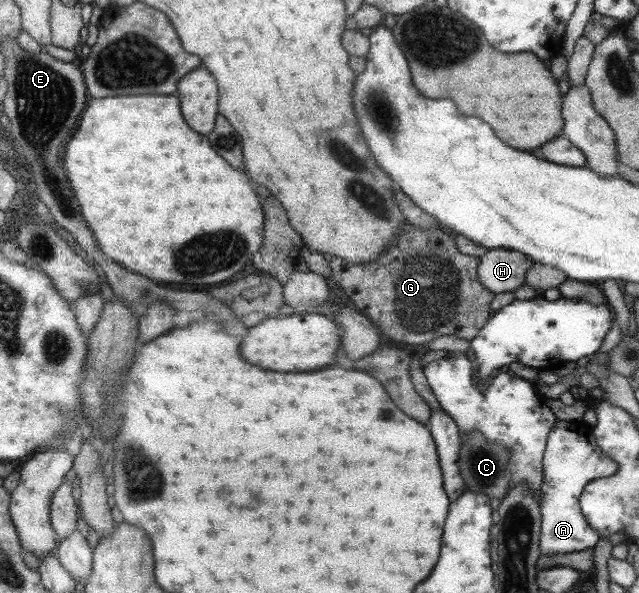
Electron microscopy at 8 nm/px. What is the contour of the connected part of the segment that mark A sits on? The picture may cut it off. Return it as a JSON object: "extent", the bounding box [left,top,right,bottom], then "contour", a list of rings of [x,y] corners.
{"extent":[539,421,618,556],"contour":[[[557,421],[557,425],[549,432],[546,450],[544,451],[542,467],[543,472],[543,496],[541,496],[540,510],[542,513],[542,526],[540,531],[539,551],[540,556],[547,554],[563,554],[585,551],[594,548],[599,541],[599,533],[589,527],[587,519],[582,513],[579,498],[593,479],[609,477],[618,470],[618,465],[597,446],[594,433],[582,421]]]}

